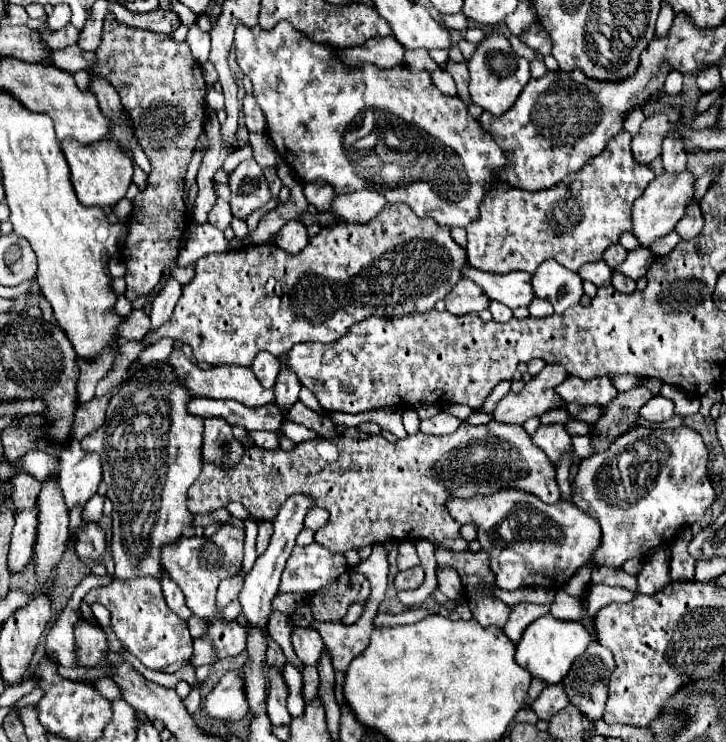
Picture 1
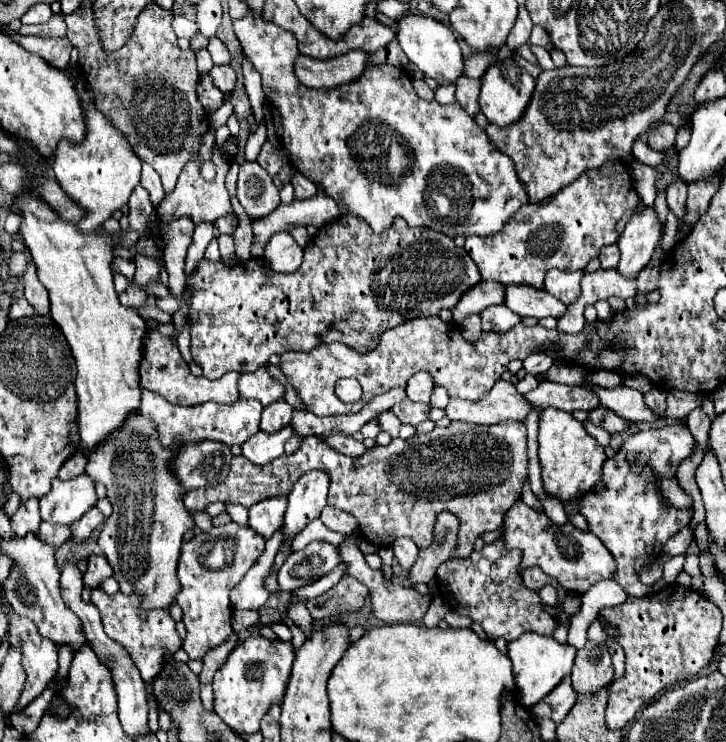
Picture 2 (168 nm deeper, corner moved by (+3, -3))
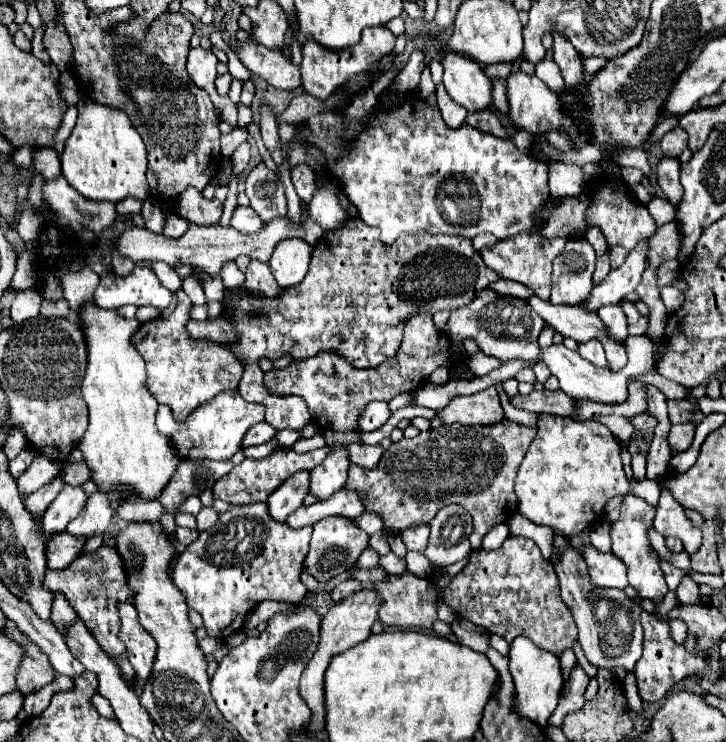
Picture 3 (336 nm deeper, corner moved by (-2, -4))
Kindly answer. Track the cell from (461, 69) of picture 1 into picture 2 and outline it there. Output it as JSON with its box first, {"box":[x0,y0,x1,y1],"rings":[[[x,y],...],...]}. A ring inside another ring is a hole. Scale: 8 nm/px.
{"box":[456,75,478,115],"rings":[[[462,75],[456,81],[456,101],[468,111],[468,115],[478,113],[478,81]]]}

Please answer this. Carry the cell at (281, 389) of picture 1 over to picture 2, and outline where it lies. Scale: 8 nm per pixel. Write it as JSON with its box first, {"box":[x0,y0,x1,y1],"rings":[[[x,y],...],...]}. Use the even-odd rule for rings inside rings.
{"box":[260,399,294,433],"rings":[[[278,399],[276,403],[272,403],[270,407],[266,407],[266,409],[262,411],[260,427],[262,427],[262,431],[266,431],[266,433],[280,431],[282,427],[286,427],[286,425],[292,421],[292,415],[294,415],[292,405],[288,405],[286,399]]]}

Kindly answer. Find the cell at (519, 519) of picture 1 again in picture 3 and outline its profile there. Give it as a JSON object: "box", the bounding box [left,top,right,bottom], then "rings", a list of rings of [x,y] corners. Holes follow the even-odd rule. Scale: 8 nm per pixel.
{"box":[583,546,629,590],"rings":[[[589,546],[583,554],[587,566],[589,566],[589,576],[593,584],[601,588],[619,588],[625,590],[629,586],[627,582],[627,566],[623,560],[619,560],[615,554],[603,554]]]}

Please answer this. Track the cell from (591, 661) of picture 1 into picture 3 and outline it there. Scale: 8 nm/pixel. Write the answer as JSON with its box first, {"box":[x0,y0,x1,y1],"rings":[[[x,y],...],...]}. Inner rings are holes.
{"box":[555,548,651,672],"rings":[[[567,548],[557,558],[555,572],[561,584],[561,598],[565,600],[565,604],[569,604],[573,618],[577,622],[579,644],[587,660],[599,668],[623,666],[631,672],[643,654],[643,628],[639,616],[643,610],[651,612],[651,606],[645,600],[629,600],[623,590],[593,586],[583,556],[573,548]]]}

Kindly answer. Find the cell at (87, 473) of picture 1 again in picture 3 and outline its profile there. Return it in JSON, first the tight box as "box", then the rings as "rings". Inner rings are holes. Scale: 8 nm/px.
{"box":[43,486,87,534],"rings":[[[65,486],[63,492],[49,504],[49,508],[43,514],[43,530],[47,534],[63,532],[67,524],[73,520],[73,516],[81,512],[81,508],[85,506],[85,500],[87,500],[87,494],[81,488]]]}

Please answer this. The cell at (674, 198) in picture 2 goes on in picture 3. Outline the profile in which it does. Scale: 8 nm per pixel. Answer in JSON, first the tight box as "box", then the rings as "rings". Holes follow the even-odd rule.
{"box":[655,156,683,204],"rings":[[[661,156],[661,162],[655,168],[657,184],[671,204],[677,204],[677,200],[681,200],[681,192],[683,192],[681,182],[679,182],[679,168],[681,168],[681,162],[671,156]]]}

